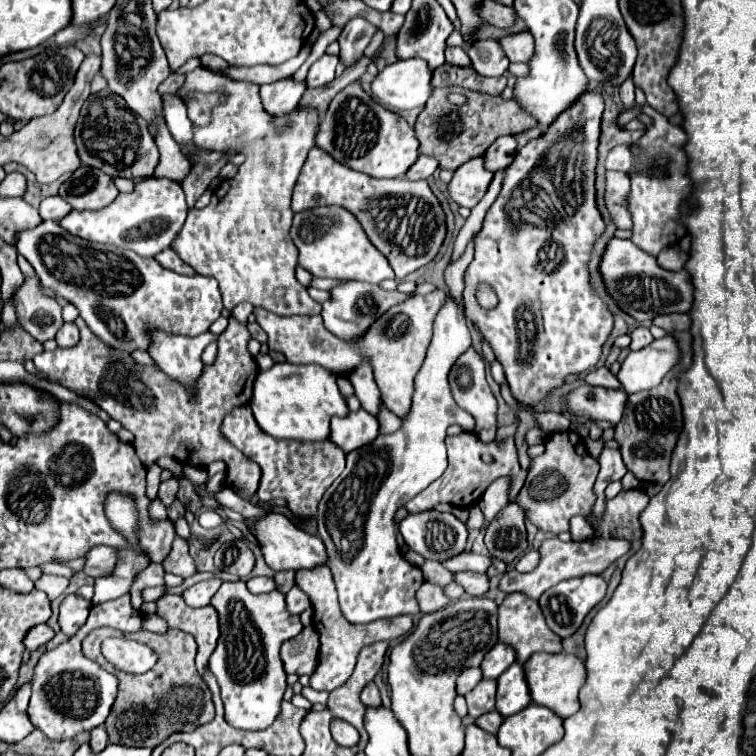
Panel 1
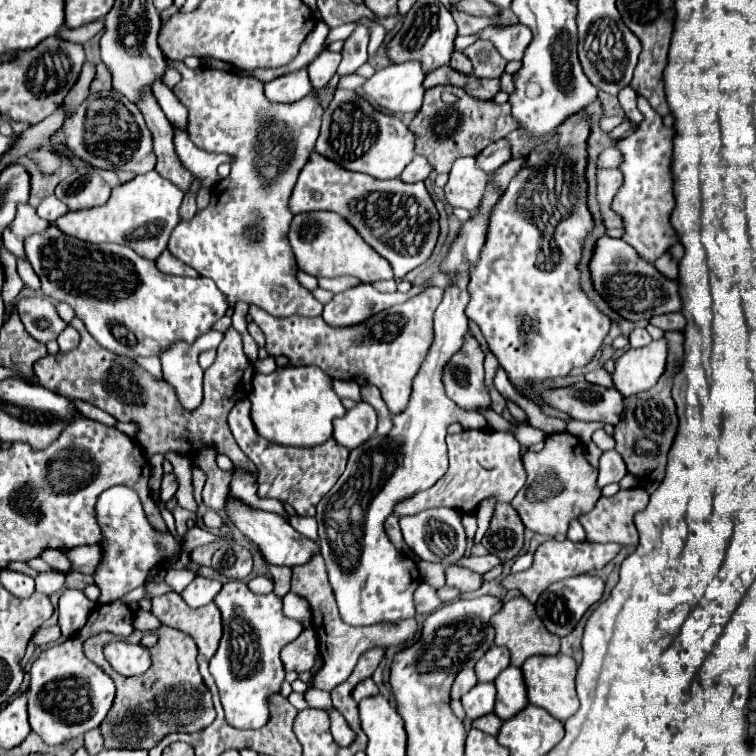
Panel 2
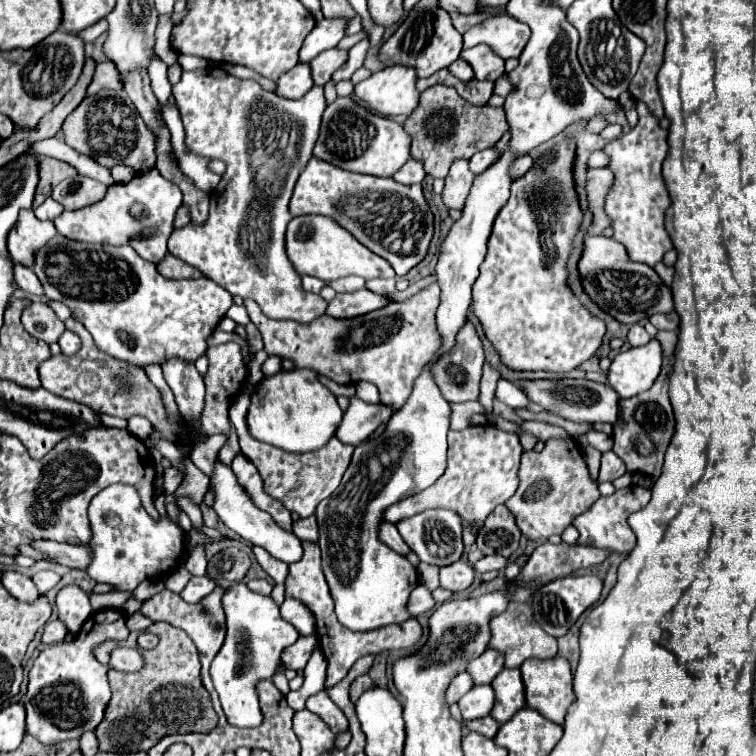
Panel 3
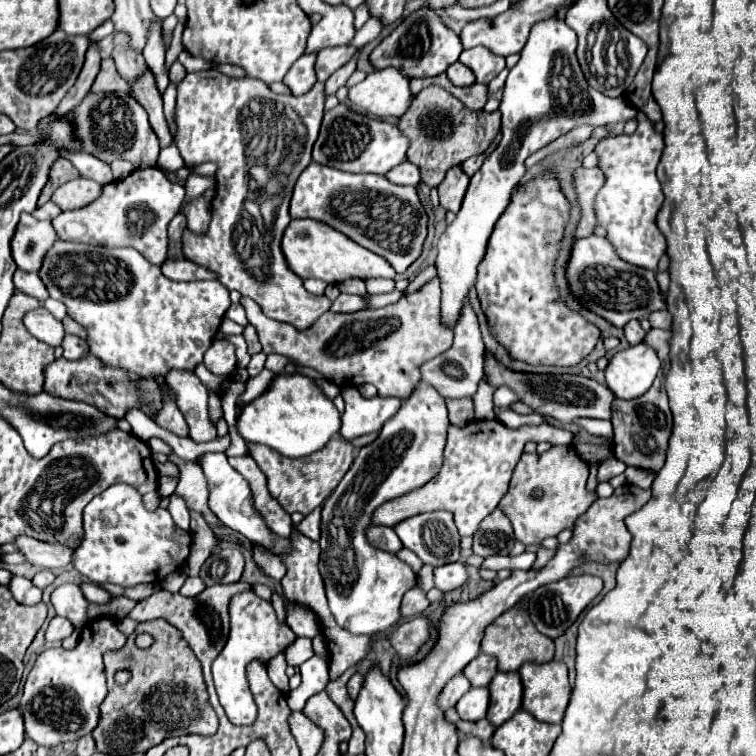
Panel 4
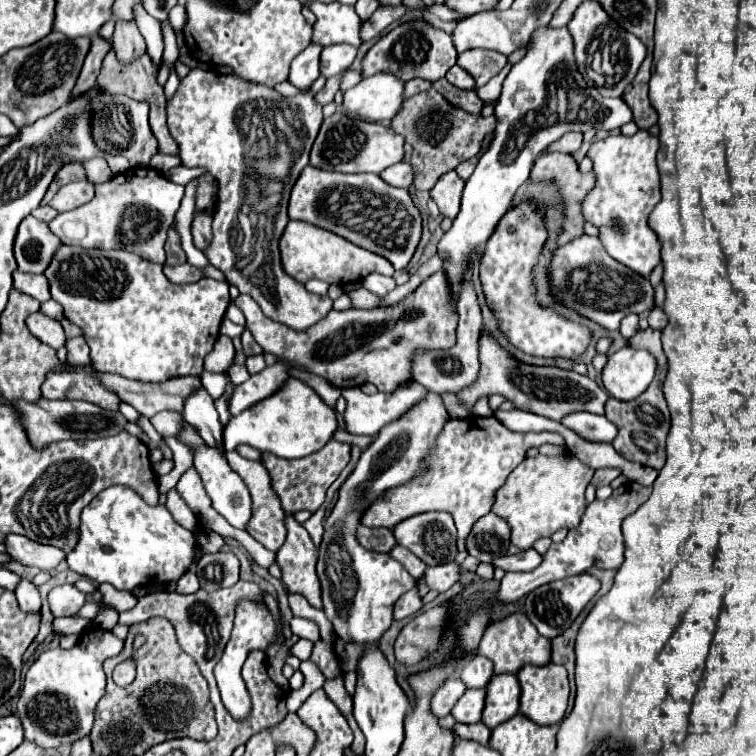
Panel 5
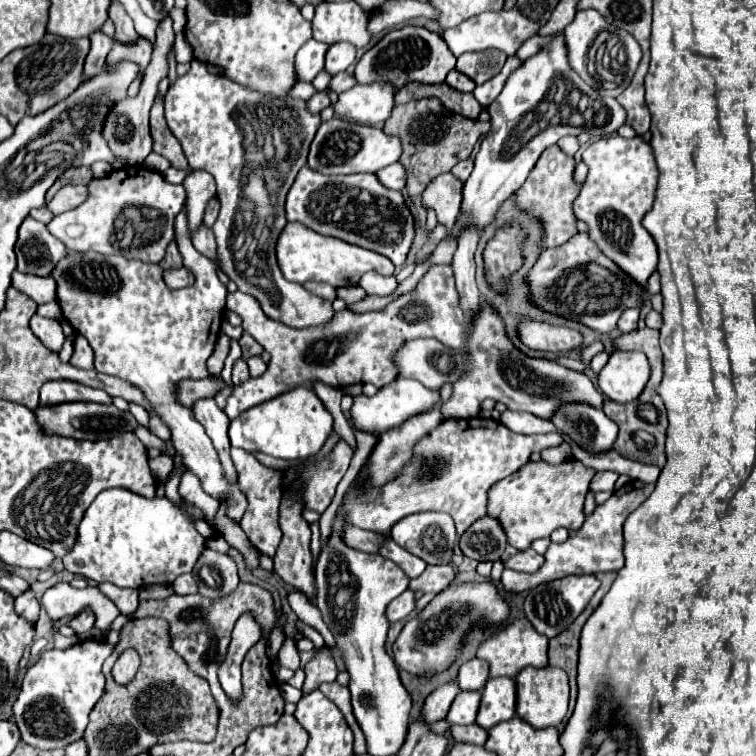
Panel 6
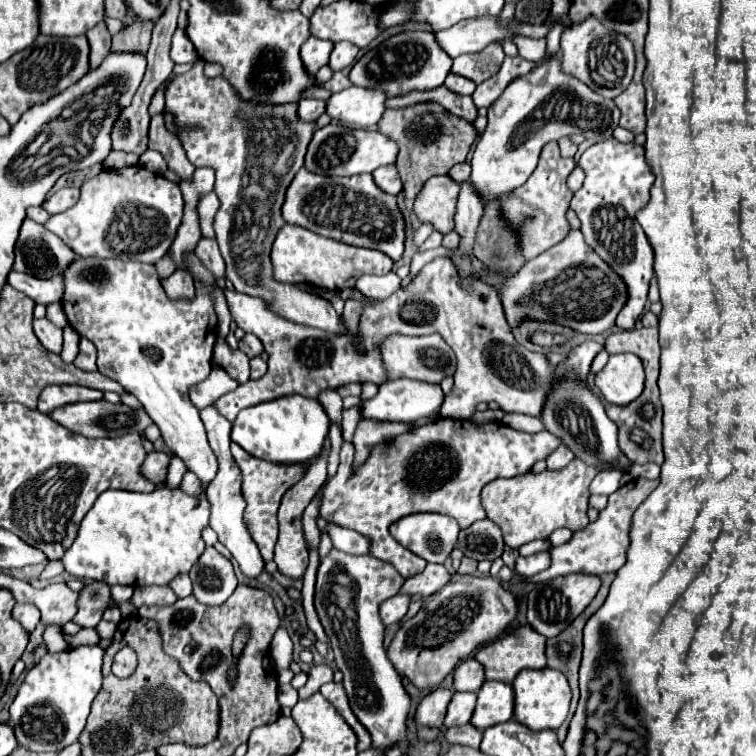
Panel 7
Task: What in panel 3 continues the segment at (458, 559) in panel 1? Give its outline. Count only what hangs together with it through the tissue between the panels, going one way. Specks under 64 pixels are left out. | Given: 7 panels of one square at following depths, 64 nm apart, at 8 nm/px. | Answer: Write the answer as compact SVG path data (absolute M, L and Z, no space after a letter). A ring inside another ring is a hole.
M494 554L494 556L484 556L484 558L480 558L480 560L474 564L474 568L482 574L482 572L488 572L488 570L504 570L508 564L510 564L508 558Z

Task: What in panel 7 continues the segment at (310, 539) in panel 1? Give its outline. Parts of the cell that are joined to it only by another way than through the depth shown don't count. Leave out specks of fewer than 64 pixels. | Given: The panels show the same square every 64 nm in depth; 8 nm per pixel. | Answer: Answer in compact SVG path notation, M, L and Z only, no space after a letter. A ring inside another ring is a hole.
M195 253L184 258L196 276L196 298L176 302L164 296L156 268L150 264L96 258L80 260L78 256L64 272L64 312L70 326L96 346L98 372L132 392L148 408L168 450L202 482L212 482L218 468L216 456L210 450L204 424L188 398L188 390L212 370L216 314L208 288L212 288L214 278Z

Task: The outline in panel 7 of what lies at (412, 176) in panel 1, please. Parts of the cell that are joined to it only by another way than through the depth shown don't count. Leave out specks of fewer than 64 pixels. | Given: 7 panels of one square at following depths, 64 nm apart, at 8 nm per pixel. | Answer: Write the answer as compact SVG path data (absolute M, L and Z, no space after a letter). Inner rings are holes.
M392 164L392 166L382 166L382 168L378 168L376 172L372 172L372 176L374 176L376 186L378 186L382 192L392 194L392 196L400 194L402 184L400 184L400 176L398 176L394 164Z

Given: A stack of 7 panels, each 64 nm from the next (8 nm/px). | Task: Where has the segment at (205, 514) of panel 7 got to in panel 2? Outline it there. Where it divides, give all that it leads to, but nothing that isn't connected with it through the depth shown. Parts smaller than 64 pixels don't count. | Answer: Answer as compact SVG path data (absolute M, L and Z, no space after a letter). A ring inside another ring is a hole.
M112 486L96 500L96 520L102 532L102 560L96 566L94 582L102 590L98 602L114 602L126 592L142 586L150 570L164 566L166 560L180 552L180 544L170 530L156 530L140 504L138 494L128 486Z

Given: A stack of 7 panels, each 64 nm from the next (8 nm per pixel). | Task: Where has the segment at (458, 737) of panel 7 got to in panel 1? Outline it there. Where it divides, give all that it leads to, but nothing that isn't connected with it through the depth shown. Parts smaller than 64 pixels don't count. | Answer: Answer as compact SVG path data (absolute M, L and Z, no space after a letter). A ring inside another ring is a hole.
M492 710L492 712L484 714L484 716L480 716L480 718L476 720L476 724L478 724L482 730L486 730L486 732L496 734L498 728L500 728L500 724L502 724L502 720L504 720L504 718L502 718L496 710Z

